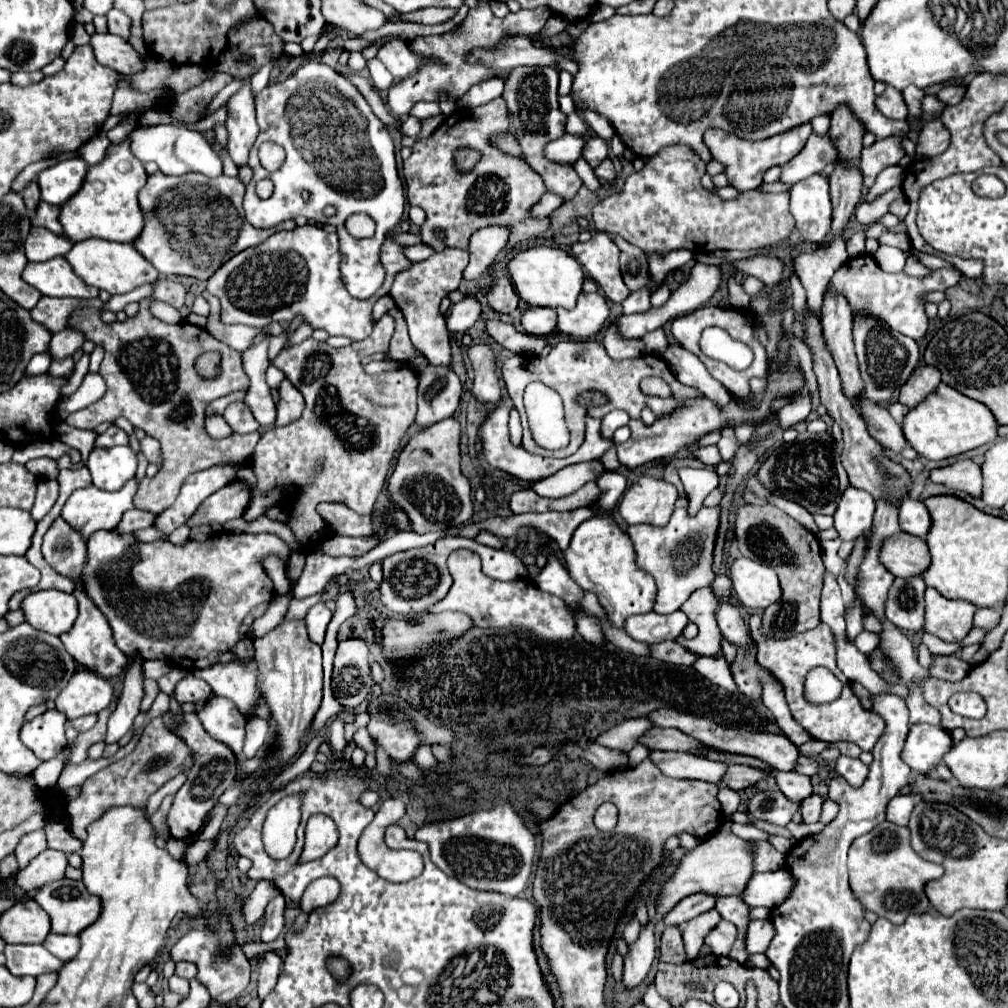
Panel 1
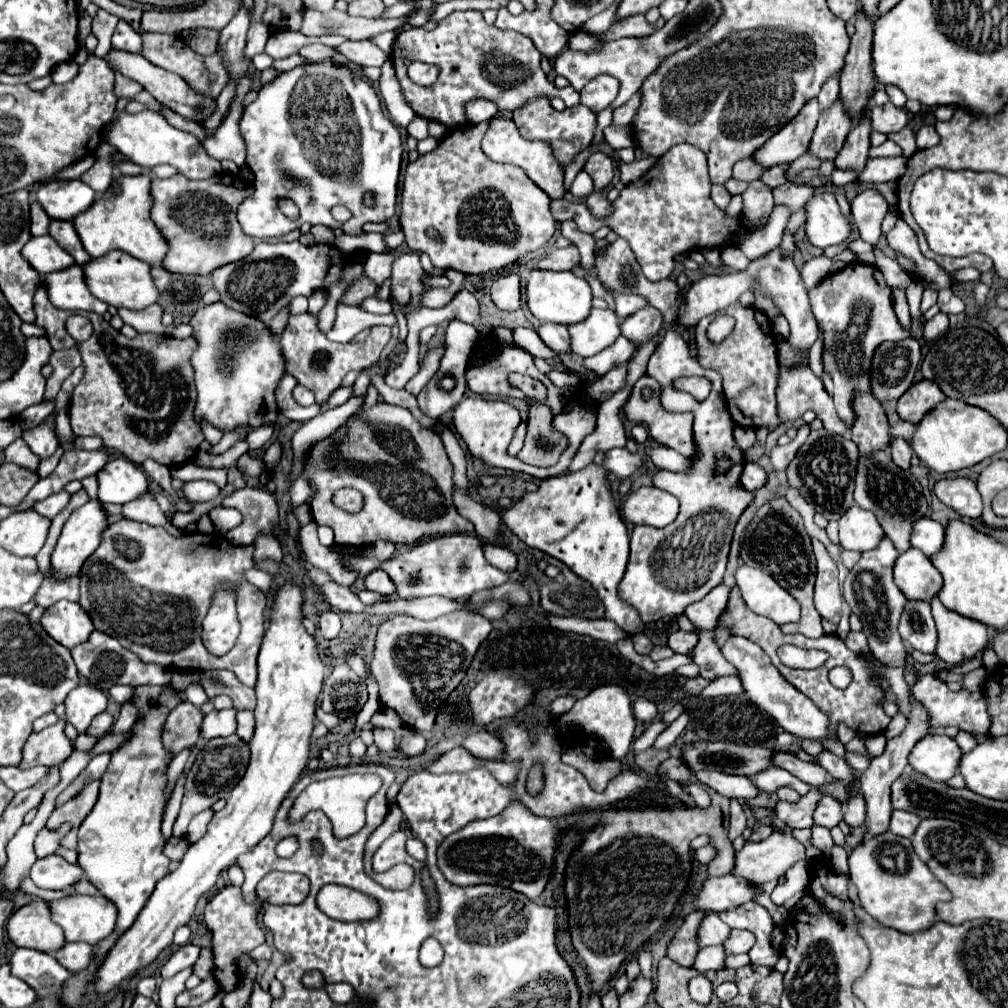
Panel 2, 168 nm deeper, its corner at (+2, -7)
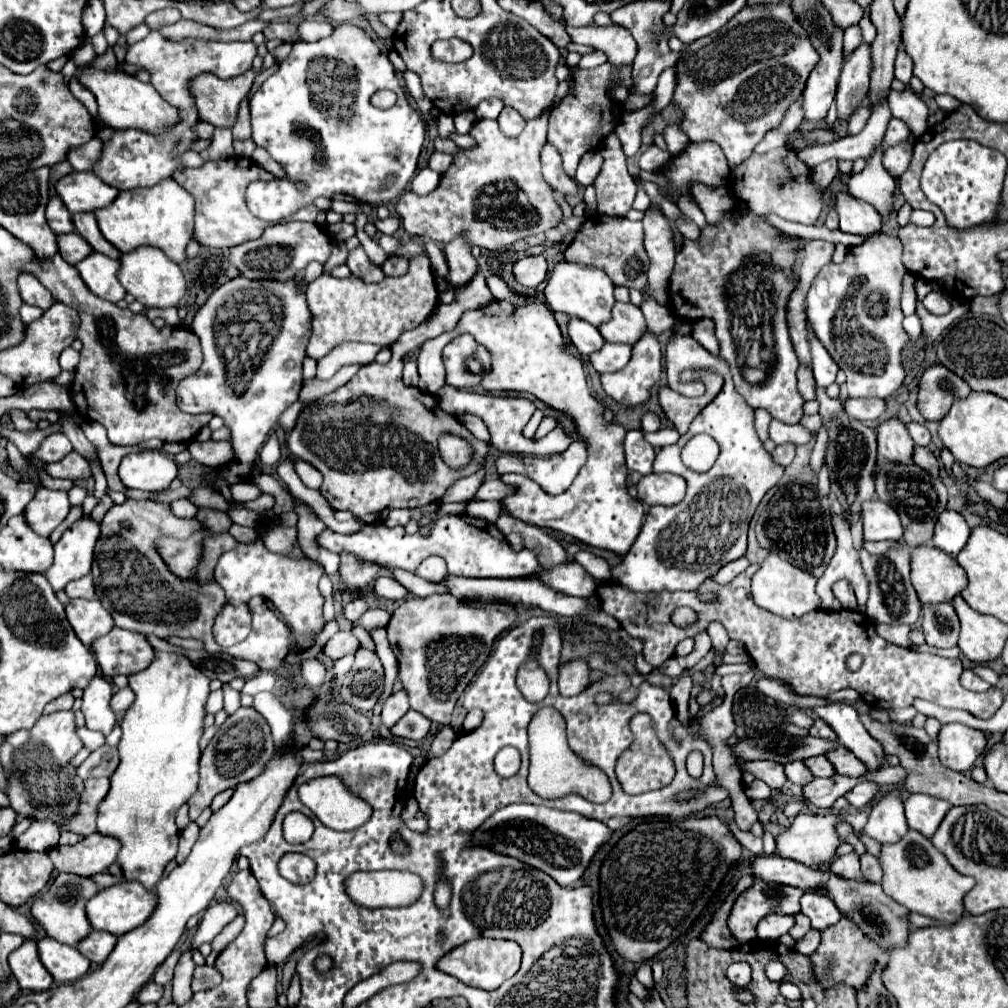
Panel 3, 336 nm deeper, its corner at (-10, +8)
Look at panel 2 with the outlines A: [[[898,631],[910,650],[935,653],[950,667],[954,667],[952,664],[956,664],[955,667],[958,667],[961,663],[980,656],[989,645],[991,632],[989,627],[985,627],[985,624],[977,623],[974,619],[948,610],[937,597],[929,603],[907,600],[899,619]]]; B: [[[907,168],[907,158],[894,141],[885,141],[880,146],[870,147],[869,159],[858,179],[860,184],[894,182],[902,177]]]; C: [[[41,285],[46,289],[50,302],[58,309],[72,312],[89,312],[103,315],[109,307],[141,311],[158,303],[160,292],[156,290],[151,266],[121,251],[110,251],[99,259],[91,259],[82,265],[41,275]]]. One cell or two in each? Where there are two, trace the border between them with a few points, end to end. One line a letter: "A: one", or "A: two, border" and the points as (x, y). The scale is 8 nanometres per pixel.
A: two, border (929, 603), (936, 631), (935, 652)
B: two, border (902, 156), (872, 156), (869, 158)
C: two, border (81, 265), (87, 289), (109, 306)

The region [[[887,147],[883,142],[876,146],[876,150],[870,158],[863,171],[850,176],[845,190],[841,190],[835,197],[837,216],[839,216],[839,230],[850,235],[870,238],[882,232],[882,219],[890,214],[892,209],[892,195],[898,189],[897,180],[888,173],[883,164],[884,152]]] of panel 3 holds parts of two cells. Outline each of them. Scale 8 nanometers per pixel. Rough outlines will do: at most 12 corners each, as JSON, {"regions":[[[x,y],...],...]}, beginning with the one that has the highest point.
{"regions":[[[880,142],[864,170],[850,176],[845,189],[872,204],[883,217],[893,211],[898,189],[883,164]],[[846,190],[835,197],[839,230],[870,238],[881,212]]]}

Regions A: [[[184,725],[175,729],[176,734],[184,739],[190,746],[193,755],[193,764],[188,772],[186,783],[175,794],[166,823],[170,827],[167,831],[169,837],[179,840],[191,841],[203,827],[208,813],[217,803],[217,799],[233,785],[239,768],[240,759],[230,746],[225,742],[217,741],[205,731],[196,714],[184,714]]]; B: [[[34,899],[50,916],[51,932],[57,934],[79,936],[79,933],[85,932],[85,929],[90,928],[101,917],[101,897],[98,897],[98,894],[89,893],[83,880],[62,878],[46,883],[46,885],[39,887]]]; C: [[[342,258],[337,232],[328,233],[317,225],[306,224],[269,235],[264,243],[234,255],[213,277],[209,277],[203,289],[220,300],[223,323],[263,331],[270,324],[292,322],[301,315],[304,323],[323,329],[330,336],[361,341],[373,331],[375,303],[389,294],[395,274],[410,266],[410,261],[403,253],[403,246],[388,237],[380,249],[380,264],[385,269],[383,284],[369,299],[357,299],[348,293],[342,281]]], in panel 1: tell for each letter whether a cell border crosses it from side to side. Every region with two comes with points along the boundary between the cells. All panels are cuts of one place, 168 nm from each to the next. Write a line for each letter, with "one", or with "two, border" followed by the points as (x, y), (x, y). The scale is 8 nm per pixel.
A: one
B: one
C: one

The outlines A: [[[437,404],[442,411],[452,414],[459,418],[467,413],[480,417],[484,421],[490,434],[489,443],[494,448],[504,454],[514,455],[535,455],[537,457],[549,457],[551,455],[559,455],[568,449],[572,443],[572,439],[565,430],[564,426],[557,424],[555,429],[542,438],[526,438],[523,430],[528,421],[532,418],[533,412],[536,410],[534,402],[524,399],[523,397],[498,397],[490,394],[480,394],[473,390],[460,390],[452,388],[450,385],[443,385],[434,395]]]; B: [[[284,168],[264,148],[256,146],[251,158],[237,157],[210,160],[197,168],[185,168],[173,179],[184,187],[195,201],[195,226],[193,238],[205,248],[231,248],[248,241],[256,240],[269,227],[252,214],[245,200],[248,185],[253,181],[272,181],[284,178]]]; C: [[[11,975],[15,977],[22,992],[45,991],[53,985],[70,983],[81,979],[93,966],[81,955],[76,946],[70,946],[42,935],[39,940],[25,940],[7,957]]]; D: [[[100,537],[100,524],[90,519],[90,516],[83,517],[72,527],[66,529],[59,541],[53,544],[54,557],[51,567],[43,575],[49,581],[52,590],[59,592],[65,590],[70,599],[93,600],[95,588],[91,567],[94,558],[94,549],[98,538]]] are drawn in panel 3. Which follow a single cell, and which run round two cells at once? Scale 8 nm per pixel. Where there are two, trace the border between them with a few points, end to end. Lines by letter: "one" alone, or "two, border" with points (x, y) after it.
A: one
B: two, border (251, 157), (257, 164), (275, 177)
C: two, border (37, 940), (36, 952), (43, 966), (51, 974), (55, 984)
D: two, border (90, 574), (74, 579), (65, 589)

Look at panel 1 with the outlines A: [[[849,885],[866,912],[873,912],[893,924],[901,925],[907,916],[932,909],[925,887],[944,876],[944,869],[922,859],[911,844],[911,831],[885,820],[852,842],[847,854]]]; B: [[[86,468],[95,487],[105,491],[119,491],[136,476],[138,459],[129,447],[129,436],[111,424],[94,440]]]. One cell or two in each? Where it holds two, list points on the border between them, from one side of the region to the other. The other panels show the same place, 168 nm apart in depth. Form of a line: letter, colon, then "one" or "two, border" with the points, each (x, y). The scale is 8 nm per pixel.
A: one
B: two, border (128, 445), (120, 444), (108, 448), (93, 448)

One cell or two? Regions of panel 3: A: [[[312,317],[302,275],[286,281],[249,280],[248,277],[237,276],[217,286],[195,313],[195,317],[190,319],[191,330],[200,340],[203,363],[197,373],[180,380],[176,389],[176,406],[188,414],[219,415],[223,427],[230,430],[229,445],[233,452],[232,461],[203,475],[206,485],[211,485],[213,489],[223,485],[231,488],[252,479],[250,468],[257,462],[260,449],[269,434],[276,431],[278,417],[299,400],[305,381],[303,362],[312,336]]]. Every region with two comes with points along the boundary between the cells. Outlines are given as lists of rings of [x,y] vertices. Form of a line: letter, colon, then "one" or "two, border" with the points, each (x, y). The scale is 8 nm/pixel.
A: one

